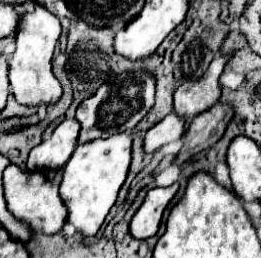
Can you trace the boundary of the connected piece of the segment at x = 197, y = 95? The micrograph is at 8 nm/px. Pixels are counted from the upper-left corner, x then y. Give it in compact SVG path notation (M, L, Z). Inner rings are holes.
M232 51L224 53L224 55L216 55L214 61L210 63L210 67L206 69L206 73L200 79L194 81L186 81L184 85L180 85L174 93L174 111L192 121L198 113L206 111L208 107L216 105L220 99L220 75L224 71L224 65L230 61Z

